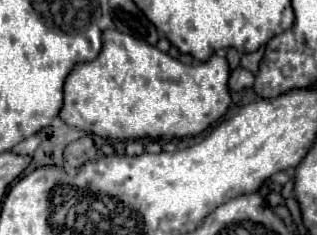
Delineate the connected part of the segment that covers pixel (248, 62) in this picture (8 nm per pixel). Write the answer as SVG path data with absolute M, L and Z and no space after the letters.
M259 48L257 52L251 52L251 54L243 54L243 56L241 56L241 66L247 68L251 74L257 74L259 62L261 62L263 54L265 54L265 48Z

